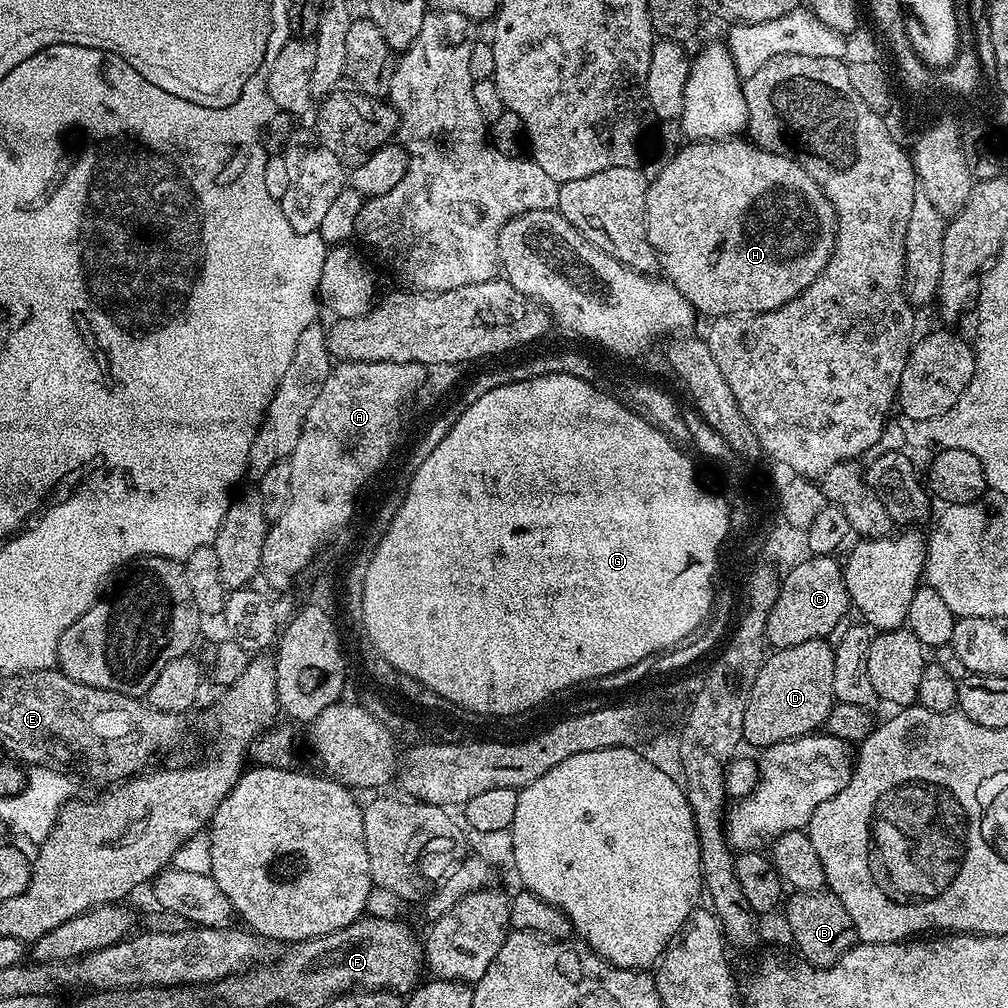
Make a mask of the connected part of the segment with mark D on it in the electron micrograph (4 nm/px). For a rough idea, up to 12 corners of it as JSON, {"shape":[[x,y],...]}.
{"shape":[[835,647],[773,651],[754,678],[743,743],[827,725]]}

